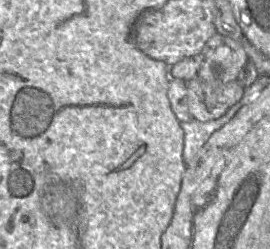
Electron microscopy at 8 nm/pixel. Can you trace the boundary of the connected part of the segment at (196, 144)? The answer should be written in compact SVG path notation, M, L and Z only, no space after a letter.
M237 103L220 118L208 122L200 122L195 119L190 122L180 122L184 131L183 160L186 166L191 164L212 134L227 124L239 112L240 109L236 108Z

